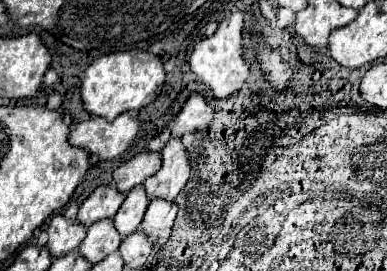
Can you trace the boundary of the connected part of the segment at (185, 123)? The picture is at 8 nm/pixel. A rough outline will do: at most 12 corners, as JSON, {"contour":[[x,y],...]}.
{"contour":[[190,91],[178,115],[148,141],[160,151],[170,137],[206,129],[214,109]]}

